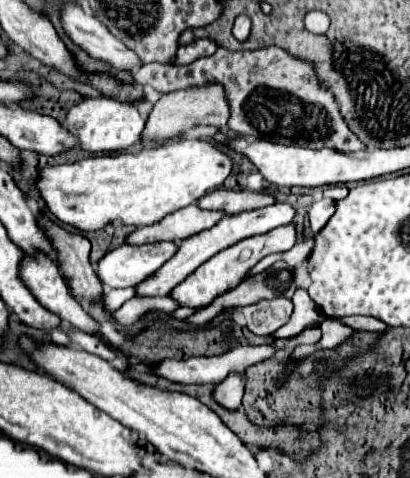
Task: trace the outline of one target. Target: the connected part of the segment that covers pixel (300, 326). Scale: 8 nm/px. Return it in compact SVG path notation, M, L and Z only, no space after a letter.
M299 288L291 300L293 300L293 304L295 304L295 310L293 310L293 314L291 314L291 320L273 334L275 338L295 336L295 334L299 334L301 330L305 330L307 326L321 324L323 320L327 320L327 316L321 312L321 308L309 298L307 290Z

